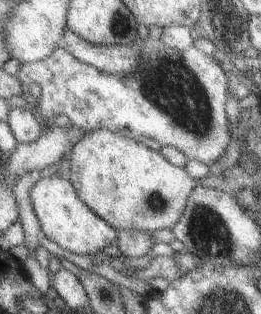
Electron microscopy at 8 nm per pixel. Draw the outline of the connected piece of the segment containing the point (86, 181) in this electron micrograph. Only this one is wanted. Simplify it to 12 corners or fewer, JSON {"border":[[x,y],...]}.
{"border":[[97,128],[68,180],[113,229],[171,228],[196,186],[139,140]]}

